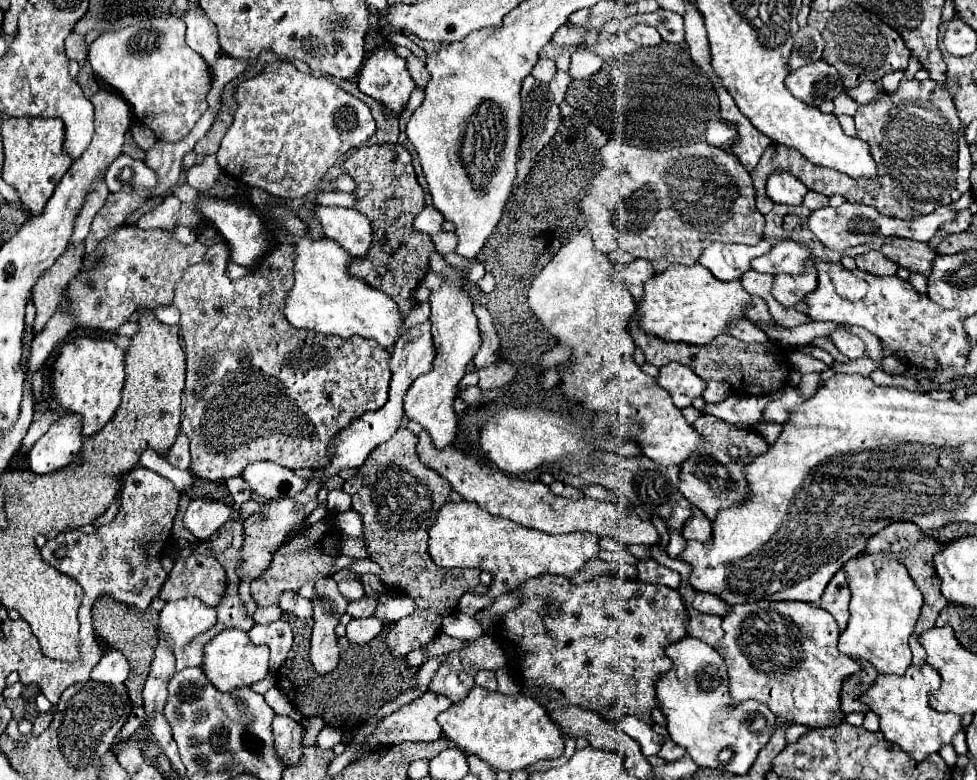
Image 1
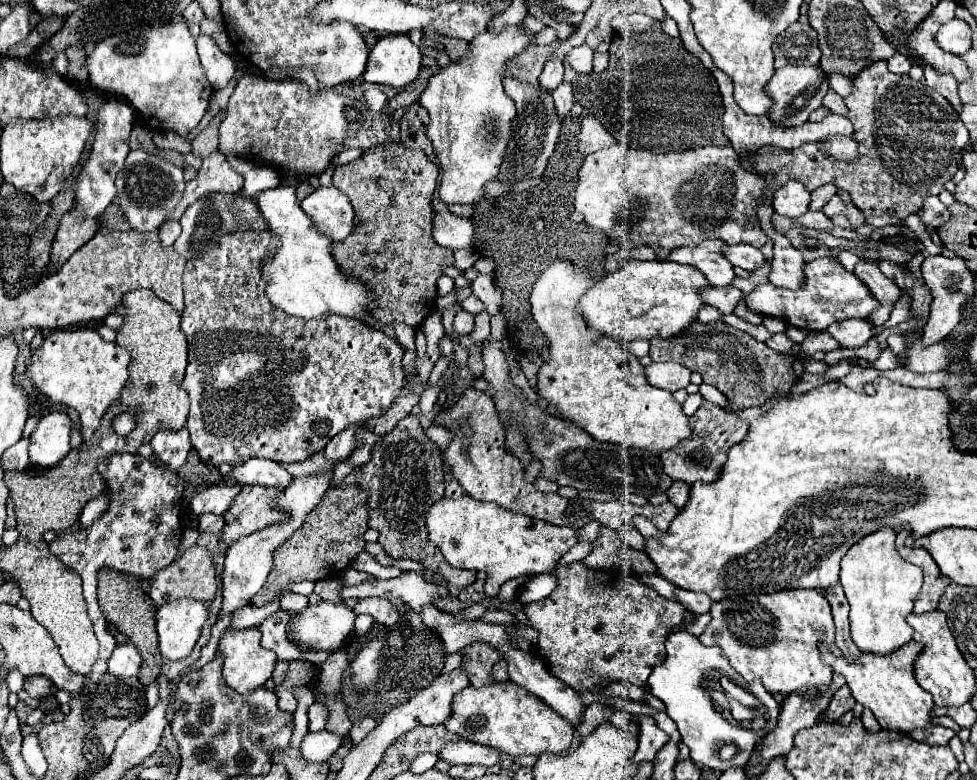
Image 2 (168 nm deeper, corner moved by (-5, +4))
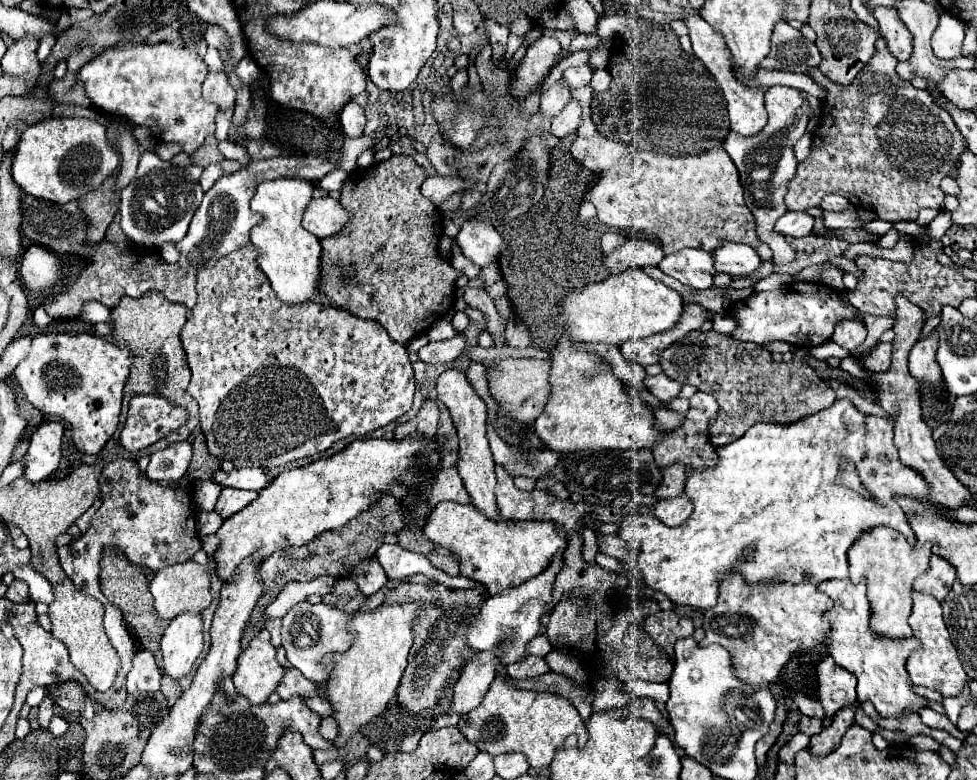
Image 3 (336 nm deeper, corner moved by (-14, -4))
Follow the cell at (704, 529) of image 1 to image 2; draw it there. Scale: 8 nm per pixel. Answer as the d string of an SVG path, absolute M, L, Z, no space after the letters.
M674 482L672 488L668 490L668 498L670 498L670 502L674 502L674 506L678 510L684 510L686 502L690 500L690 486L684 482Z

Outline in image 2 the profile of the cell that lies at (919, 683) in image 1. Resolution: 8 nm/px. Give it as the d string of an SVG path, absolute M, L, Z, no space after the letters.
M908 642L904 648L890 656L876 656L876 654L862 654L856 664L850 664L846 658L834 658L832 670L842 674L852 690L852 696L856 702L860 702L864 708L870 708L876 716L882 730L912 734L916 730L926 730L928 726L934 726L934 700L926 690L922 690L914 678L914 662L918 660L918 654L922 654L920 642Z

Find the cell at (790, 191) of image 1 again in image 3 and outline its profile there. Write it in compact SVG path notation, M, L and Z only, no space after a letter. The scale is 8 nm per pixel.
M785 212L777 222L775 222L775 232L783 236L793 236L793 238L803 238L809 236L813 230L813 218L807 212Z

